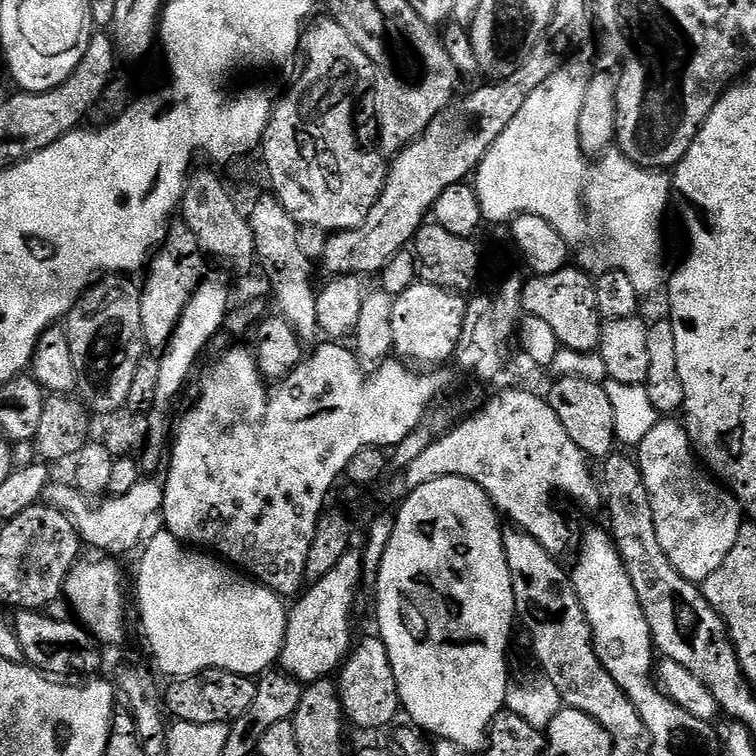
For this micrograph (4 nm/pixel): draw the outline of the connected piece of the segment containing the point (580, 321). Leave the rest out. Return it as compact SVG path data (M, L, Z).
M569 266L554 274L533 275L531 279L532 281L528 280L523 285L523 313L546 321L556 334L561 347L593 353L599 347L603 328L593 277L579 266Z

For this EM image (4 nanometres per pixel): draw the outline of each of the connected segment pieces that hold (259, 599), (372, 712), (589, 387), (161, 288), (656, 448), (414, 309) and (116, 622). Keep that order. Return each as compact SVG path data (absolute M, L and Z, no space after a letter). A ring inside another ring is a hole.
M167 530L154 532L147 537L139 553L141 564L136 572L136 600L140 603L140 620L144 623L148 648L156 659L155 667L161 673L164 671L168 678L193 676L211 668L253 678L269 671L279 661L286 634L288 608L282 597L260 581L241 574L223 559L181 544Z
M379 638L364 640L351 649L338 672L340 701L344 715L360 728L384 728L396 715L401 715L398 682L394 682L394 670L390 666L390 654Z
M561 376L551 382L552 389L546 392L546 399L554 414L558 414L558 422L566 426L566 434L570 434L570 442L574 442L574 446L578 446L578 450L582 450L585 456L593 461L602 462L611 456L618 441L615 434L613 407L610 406L603 383L595 384L584 377L574 376Z
M183 222L176 223L165 231L162 243L155 249L147 265L148 277L142 281L142 330L145 345L149 349L160 350L167 344L181 318L182 310L190 302L196 287L200 285L202 279L200 270L206 263L195 235Z
M659 419L646 438L637 445L636 461L642 470L646 490L650 490L654 506L654 526L658 530L658 542L662 542L662 550L666 550L666 558L670 558L674 570L678 570L682 578L700 586L706 578L710 578L710 574L714 574L714 570L718 570L718 566L722 566L726 554L734 550L734 542L738 542L740 527L746 523L746 513L740 507L739 500L728 491L727 487L717 483L702 467L701 461L694 455L692 439L689 438L685 425L677 420Z
M415 282L393 299L394 352L397 357L416 366L444 366L440 364L455 357L468 305L459 292L441 284L423 283Z
M104 556L100 560L77 561L64 583L63 597L77 621L96 639L110 646L120 645L126 638L126 592L124 574L117 559Z

